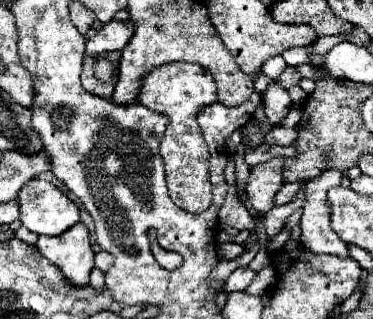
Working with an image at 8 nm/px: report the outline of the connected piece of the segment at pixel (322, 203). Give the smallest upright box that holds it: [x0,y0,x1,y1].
[300,169,348,257]

